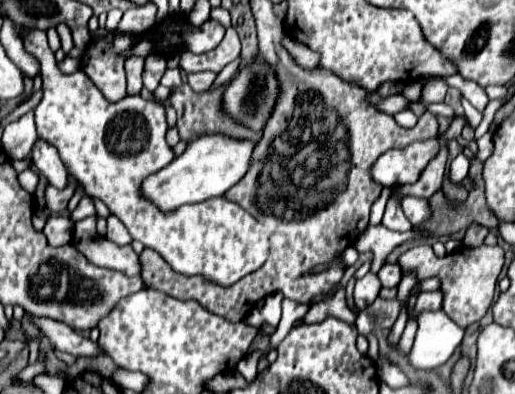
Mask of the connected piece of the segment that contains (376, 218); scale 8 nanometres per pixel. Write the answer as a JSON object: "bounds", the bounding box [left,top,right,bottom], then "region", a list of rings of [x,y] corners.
{"bounds":[369,188,389,224],"region":[[[383,188],[381,196],[371,206],[371,220],[369,220],[369,224],[379,224],[381,222],[385,206],[387,206],[387,200],[389,200],[389,188]]]}

